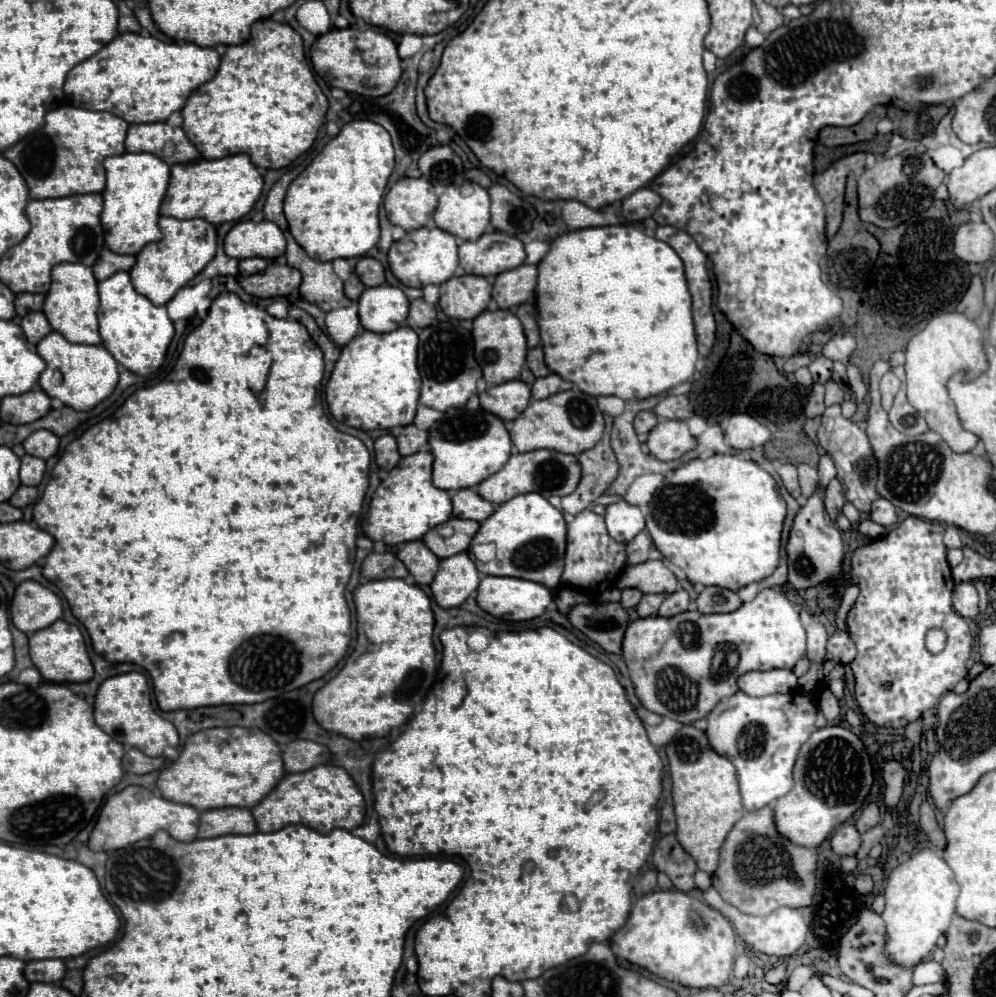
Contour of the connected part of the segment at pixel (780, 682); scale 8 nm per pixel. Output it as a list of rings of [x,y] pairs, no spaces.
[[[786,669],[750,671],[738,679],[738,689],[750,697],[764,697],[772,693],[792,693],[796,681],[796,675]]]

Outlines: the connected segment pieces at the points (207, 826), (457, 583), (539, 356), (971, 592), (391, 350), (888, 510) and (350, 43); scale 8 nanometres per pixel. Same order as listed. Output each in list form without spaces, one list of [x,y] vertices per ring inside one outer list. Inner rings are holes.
[[[224,807],[224,809],[210,809],[200,813],[200,827],[198,837],[220,837],[220,835],[250,835],[256,833],[256,821],[250,809],[238,807]]]
[[[458,553],[440,561],[438,573],[430,585],[434,601],[444,607],[460,607],[478,587],[480,573],[468,553]]]
[[[534,347],[528,351],[526,355],[526,365],[528,369],[534,373],[534,377],[546,377],[550,371],[548,367],[544,365],[544,353],[542,353],[542,347]]]
[[[958,583],[952,591],[952,605],[964,619],[978,615],[978,601],[980,597],[974,583]]]
[[[402,325],[400,329],[390,333],[364,331],[356,335],[348,345],[342,347],[342,353],[326,385],[326,403],[332,417],[348,427],[362,431],[410,425],[414,421],[418,395],[420,395],[420,373],[416,367],[416,357],[418,357],[418,335],[408,325]]]
[[[876,499],[872,503],[872,509],[870,509],[870,519],[878,525],[884,525],[884,527],[892,527],[896,521],[898,521],[898,515],[896,515],[896,509],[892,507],[890,501],[884,501],[884,499]]]
[[[330,29],[310,47],[310,61],[316,75],[320,75],[330,87],[364,97],[382,97],[384,93],[390,93],[402,75],[396,43],[374,29]]]

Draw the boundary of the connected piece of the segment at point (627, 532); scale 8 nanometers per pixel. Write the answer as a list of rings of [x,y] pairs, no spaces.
[[[618,501],[606,507],[606,529],[618,543],[632,541],[644,529],[644,515],[638,507],[630,507],[626,501]]]

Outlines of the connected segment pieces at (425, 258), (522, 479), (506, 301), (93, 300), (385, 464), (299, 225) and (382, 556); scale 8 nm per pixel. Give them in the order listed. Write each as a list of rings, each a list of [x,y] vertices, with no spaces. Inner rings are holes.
[[[434,227],[434,229],[416,229],[408,231],[400,243],[394,243],[388,251],[388,265],[392,275],[406,287],[424,287],[424,285],[440,285],[454,275],[458,267],[458,245],[456,237]],[[404,243],[412,243],[412,249],[404,251]]]
[[[538,449],[538,451],[528,451],[528,453],[514,453],[498,473],[490,475],[478,485],[478,493],[486,501],[500,505],[520,493],[540,493],[542,497],[552,497],[552,495],[564,497],[576,489],[578,481],[580,481],[580,463],[576,455],[564,455],[564,453],[556,453],[548,449]]]
[[[520,265],[516,269],[504,271],[494,279],[492,299],[500,309],[514,309],[534,295],[536,277],[536,265]]]
[[[82,263],[56,265],[52,269],[50,291],[42,305],[42,313],[46,315],[50,327],[54,331],[58,331],[66,341],[98,345],[100,333],[98,333],[96,309],[98,309],[98,289],[96,289],[96,279],[92,275],[92,269],[84,267]]]
[[[382,435],[380,439],[376,439],[376,443],[374,443],[374,455],[376,455],[378,467],[390,471],[400,461],[396,439],[392,435]]]
[[[350,121],[326,143],[314,161],[292,181],[284,215],[296,243],[314,261],[362,257],[380,239],[378,207],[394,169],[394,147],[388,131],[374,121]]]
[[[370,553],[362,561],[360,575],[366,577],[366,579],[388,579],[388,577],[406,579],[408,577],[408,569],[392,553]]]

